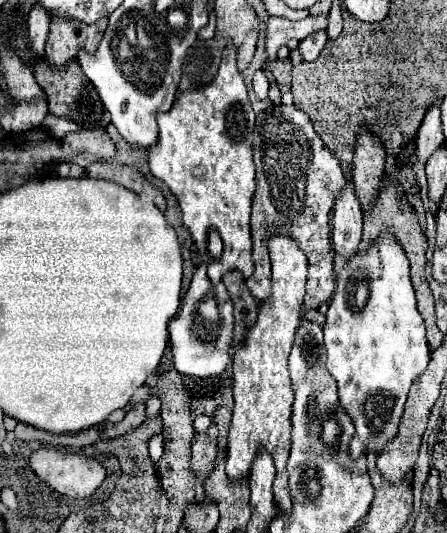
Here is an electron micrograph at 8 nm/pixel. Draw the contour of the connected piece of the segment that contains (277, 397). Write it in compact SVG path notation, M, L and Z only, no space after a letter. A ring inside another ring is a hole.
M274 236L268 242L272 260L272 296L260 304L258 320L248 330L242 348L234 354L234 410L228 432L226 474L232 482L248 478L254 458L260 448L270 452L276 466L276 504L282 512L290 512L290 490L286 460L290 454L292 432L292 384L288 372L288 356L294 344L294 334L302 320L302 300L306 294L308 260L304 252L286 236Z

